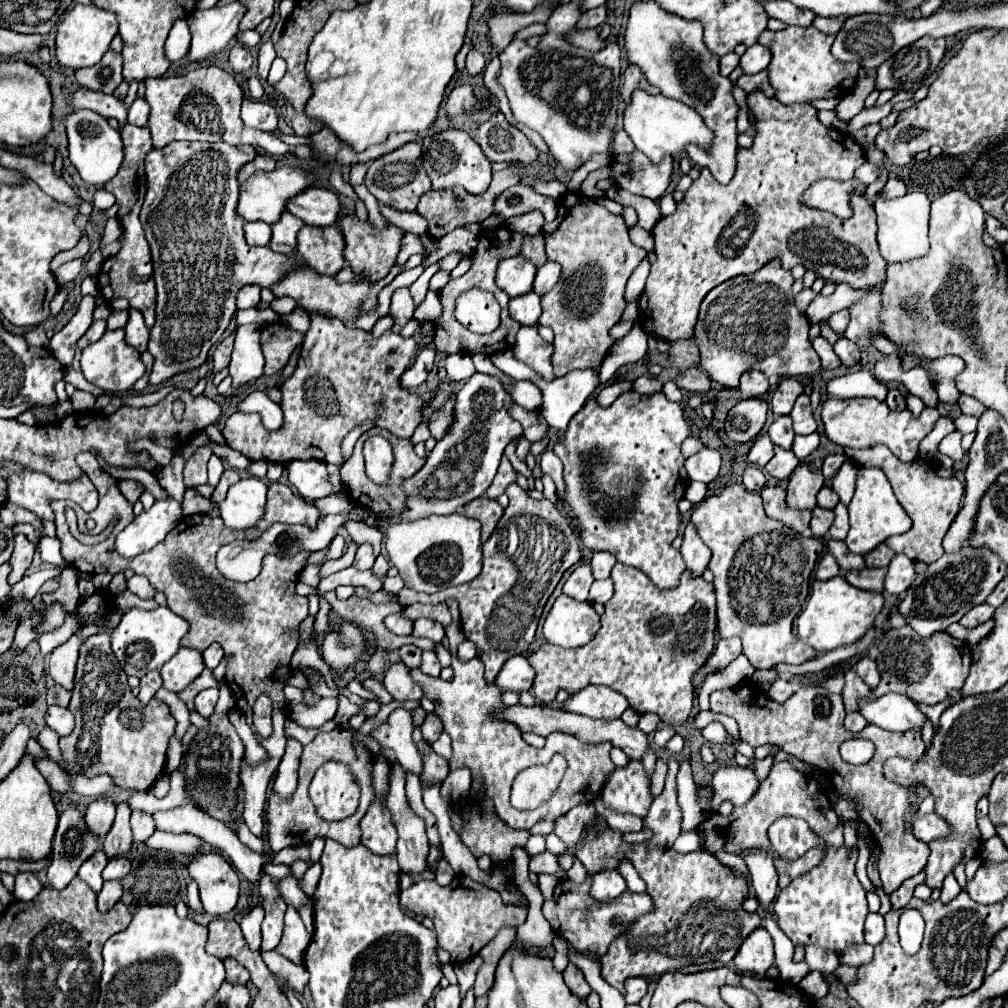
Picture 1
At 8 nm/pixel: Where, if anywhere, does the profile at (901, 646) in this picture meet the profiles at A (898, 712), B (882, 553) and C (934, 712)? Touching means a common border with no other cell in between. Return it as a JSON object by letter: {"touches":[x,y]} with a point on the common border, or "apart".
{"A":{"touches":[898,693]},"B":"apart","C":{"touches":[934,704]}}

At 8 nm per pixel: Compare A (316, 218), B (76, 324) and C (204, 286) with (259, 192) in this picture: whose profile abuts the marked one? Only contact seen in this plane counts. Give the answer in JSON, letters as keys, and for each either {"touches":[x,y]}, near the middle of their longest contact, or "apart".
{"A":{"touches":[298,195]},"B":"apart","C":{"touches":[237,204]}}

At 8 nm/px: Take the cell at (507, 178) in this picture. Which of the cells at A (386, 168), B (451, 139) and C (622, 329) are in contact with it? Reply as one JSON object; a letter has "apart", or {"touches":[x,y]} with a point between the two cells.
{"A":{"touches":[420,197]},"B":{"touches":[465,190]},"C":"apart"}

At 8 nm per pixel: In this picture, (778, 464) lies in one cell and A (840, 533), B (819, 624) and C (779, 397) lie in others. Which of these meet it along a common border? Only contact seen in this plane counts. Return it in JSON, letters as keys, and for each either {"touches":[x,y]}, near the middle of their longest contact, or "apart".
{"A":"apart","B":"apart","C":"apart"}

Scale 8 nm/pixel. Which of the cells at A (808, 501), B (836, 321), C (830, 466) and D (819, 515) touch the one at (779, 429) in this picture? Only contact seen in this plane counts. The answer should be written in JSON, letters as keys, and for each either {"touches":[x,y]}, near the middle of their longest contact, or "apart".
{"A":"apart","B":"apart","C":"apart","D":"apart"}

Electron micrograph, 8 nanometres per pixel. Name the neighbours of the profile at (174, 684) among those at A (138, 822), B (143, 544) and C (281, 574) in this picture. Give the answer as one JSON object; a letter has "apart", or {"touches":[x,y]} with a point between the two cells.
{"A":"apart","B":"apart","C":{"touches":[191,648]}}

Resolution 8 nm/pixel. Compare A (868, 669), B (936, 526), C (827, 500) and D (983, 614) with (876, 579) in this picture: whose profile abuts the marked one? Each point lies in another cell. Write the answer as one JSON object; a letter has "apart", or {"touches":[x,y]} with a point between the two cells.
{"A":"apart","B":"apart","C":"apart","D":"apart"}

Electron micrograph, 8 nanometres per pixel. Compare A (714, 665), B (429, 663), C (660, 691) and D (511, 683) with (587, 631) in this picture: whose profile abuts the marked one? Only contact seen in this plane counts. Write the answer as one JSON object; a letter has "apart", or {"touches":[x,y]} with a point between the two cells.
{"A":"apart","B":"apart","C":{"touches":[579,646]},"D":"apart"}

